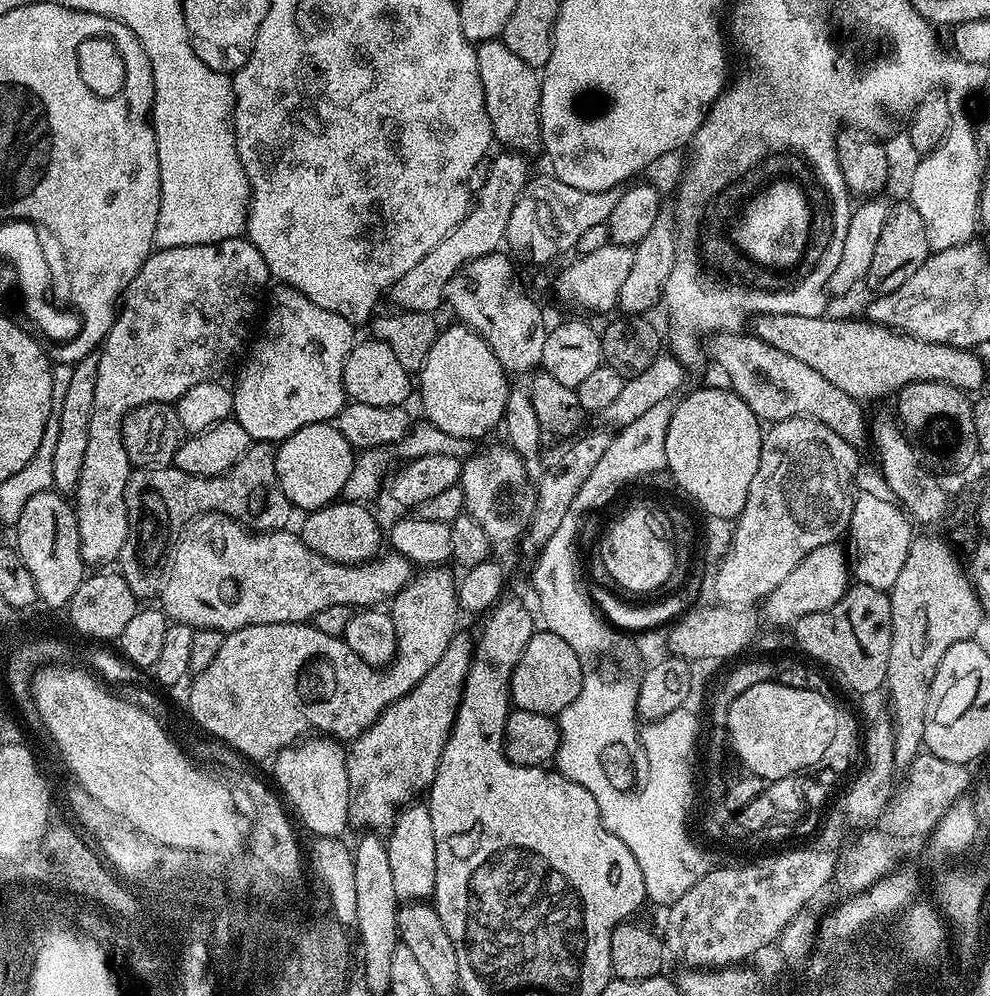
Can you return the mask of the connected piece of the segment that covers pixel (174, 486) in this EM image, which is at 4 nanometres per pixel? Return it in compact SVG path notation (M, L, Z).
M254 442L246 450L246 454L230 470L220 476L202 478L194 474L186 474L175 466L166 468L133 468L126 482L126 506L128 507L128 537L126 546L122 546L118 571L126 578L130 590L134 590L137 601L152 602L162 592L162 568L160 559L167 557L173 551L182 533L191 525L192 521L210 512L222 512L239 520L244 527L258 532L283 532L294 515L292 504L282 494L282 486L278 482L276 469L276 448L268 442Z

